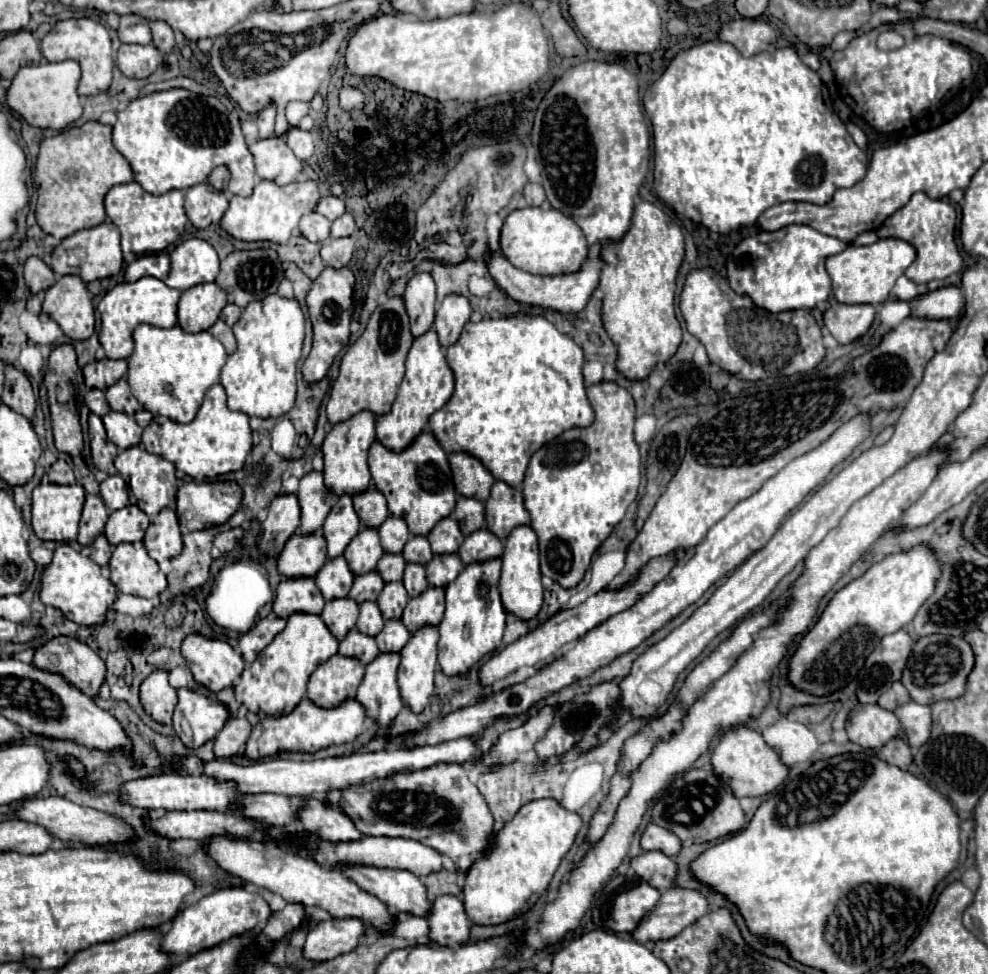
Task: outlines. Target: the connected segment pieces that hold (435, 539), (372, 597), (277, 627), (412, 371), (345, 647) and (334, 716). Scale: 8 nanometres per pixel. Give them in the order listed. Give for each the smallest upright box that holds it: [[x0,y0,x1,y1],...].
[[428,517,464,555],[350,571,384,605],[238,615,286,663],[376,329,454,451],[340,629,380,665],[244,699,364,759]]

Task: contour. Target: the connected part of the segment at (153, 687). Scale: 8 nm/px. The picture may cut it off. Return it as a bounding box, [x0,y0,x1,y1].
[140,671,178,725]

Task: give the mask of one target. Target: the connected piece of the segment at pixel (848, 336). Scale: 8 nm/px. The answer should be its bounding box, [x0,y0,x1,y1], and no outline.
[824,303,876,345]

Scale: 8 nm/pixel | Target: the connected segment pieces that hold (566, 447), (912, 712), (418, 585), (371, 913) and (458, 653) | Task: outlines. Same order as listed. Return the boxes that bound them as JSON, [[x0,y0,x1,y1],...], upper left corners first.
[[524,383,640,589],[896,703,932,749],[402,563,428,597],[206,837,396,935],[438,559,506,675]]

